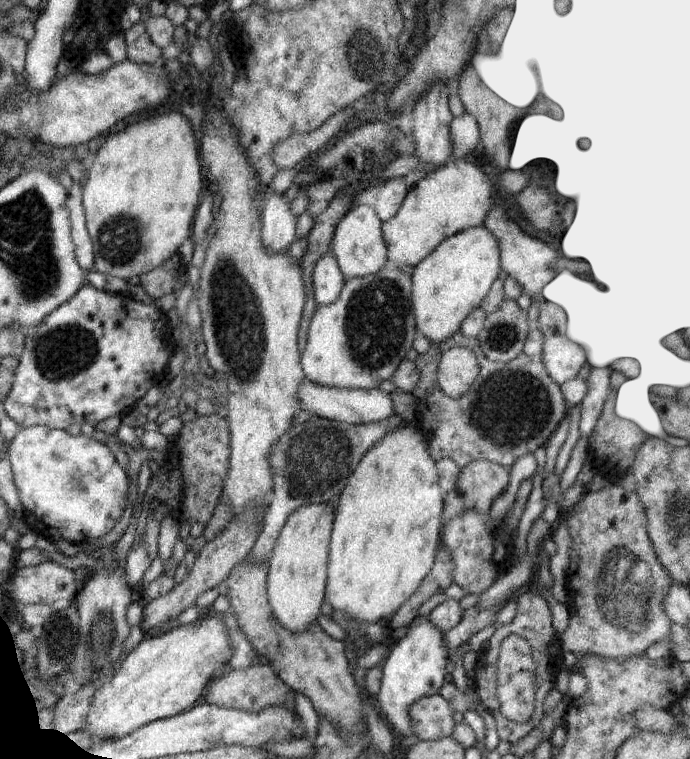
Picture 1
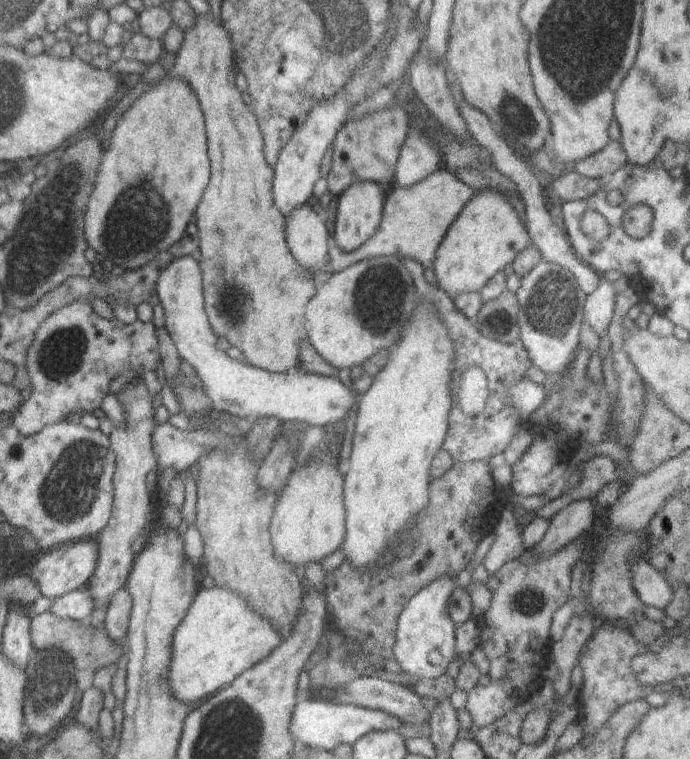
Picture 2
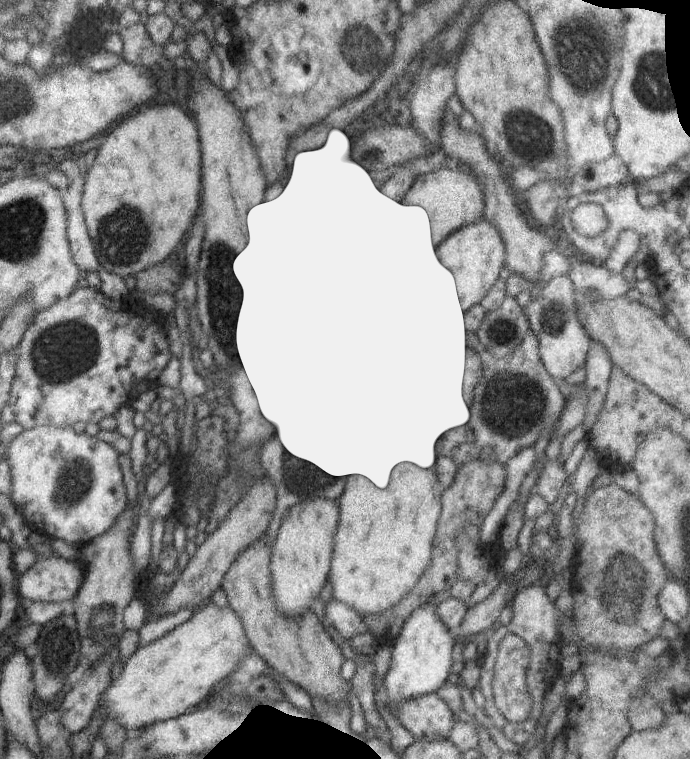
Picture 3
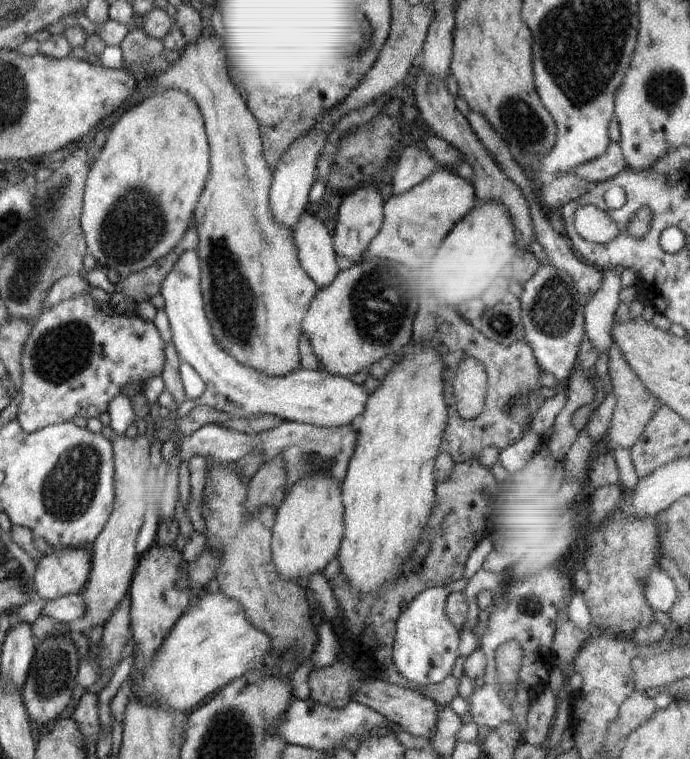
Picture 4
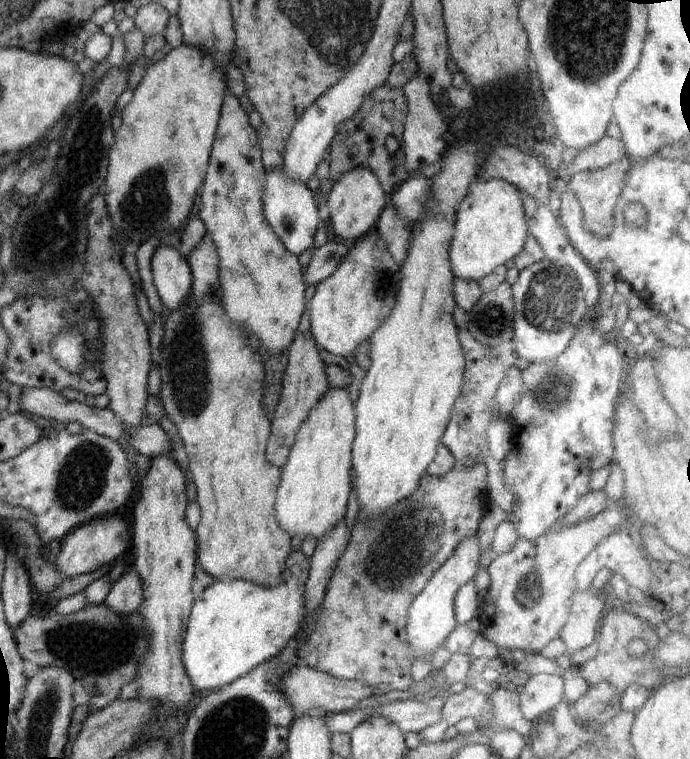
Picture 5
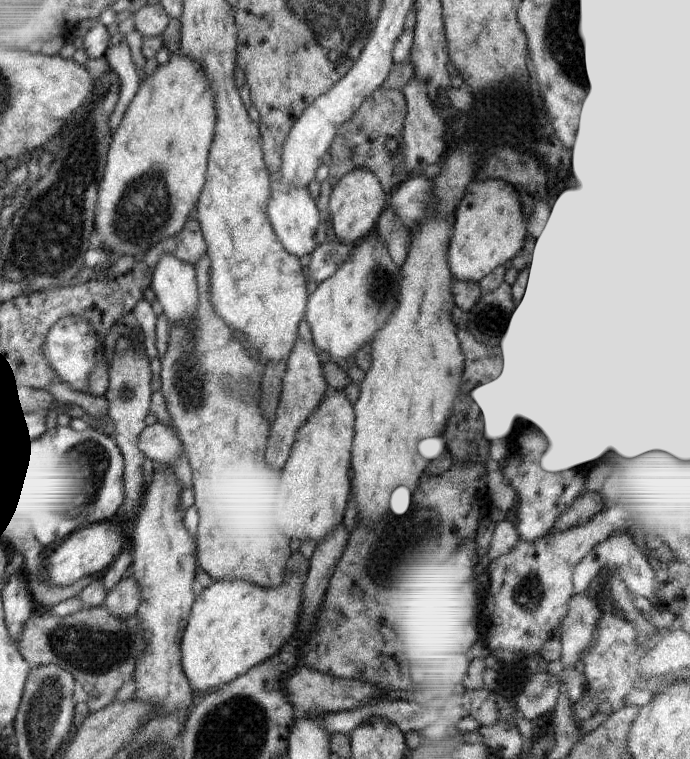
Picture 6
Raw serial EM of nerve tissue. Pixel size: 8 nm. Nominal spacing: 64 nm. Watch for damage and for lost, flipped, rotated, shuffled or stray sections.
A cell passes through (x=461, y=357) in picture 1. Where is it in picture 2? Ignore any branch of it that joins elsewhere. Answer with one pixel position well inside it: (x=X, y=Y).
(x=471, y=384)

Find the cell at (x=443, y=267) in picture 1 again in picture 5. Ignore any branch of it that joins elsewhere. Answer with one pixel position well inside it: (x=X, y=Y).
(x=491, y=228)

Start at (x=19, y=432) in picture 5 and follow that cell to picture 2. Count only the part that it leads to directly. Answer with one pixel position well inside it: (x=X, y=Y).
(x=76, y=355)

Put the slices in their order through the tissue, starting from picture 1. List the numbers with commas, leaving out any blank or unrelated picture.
1, 3, 4, 2, 6, 5

